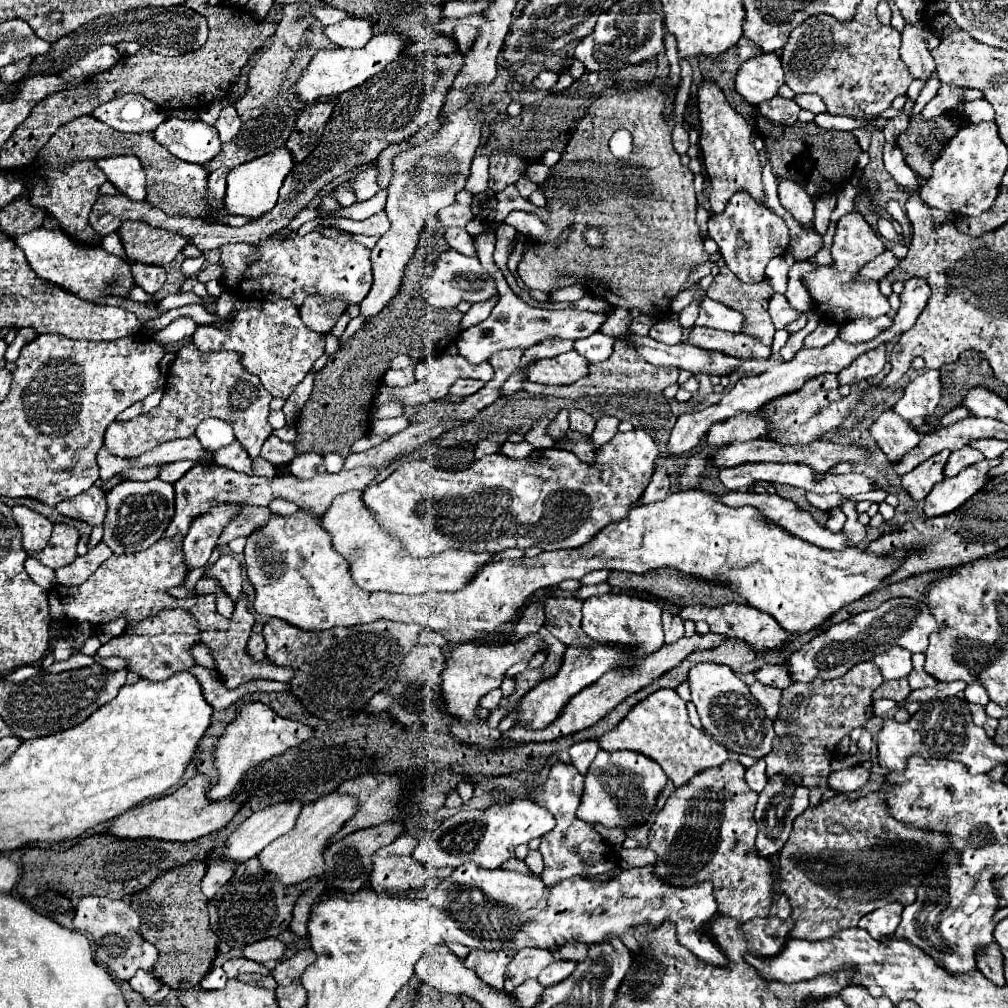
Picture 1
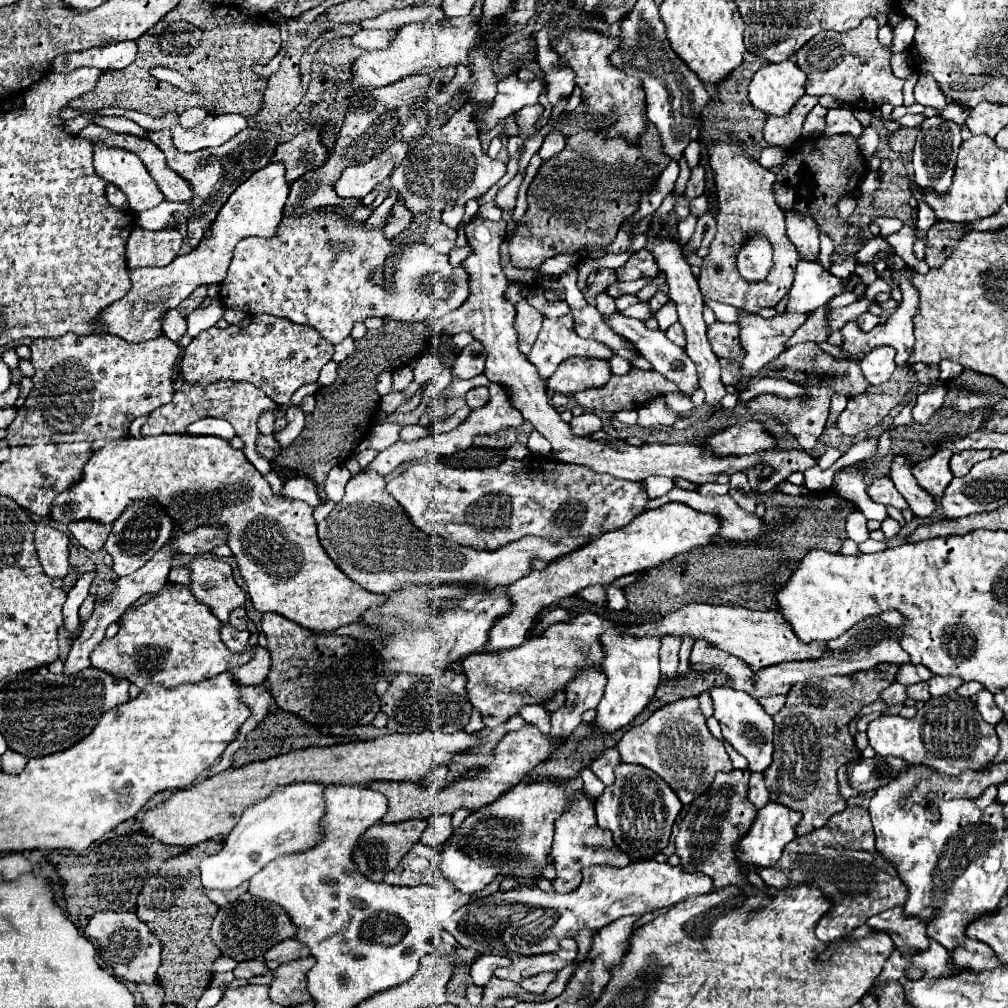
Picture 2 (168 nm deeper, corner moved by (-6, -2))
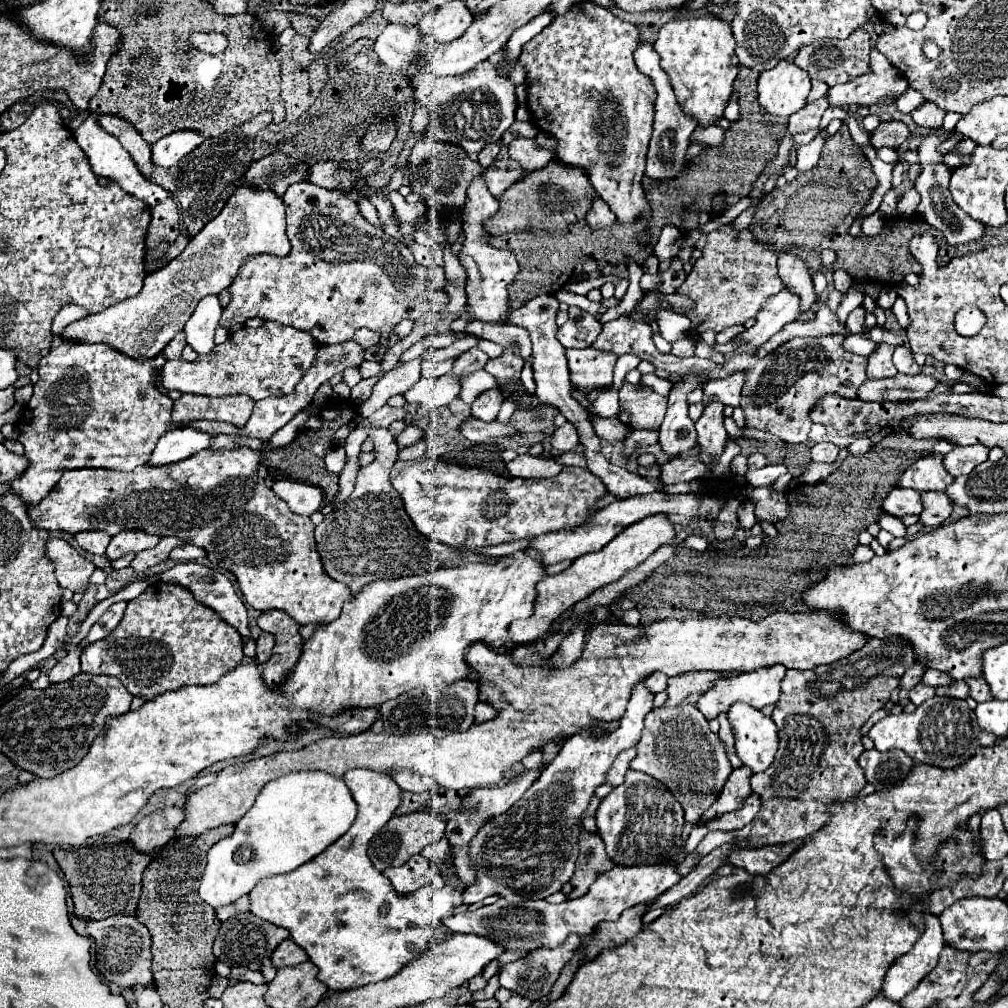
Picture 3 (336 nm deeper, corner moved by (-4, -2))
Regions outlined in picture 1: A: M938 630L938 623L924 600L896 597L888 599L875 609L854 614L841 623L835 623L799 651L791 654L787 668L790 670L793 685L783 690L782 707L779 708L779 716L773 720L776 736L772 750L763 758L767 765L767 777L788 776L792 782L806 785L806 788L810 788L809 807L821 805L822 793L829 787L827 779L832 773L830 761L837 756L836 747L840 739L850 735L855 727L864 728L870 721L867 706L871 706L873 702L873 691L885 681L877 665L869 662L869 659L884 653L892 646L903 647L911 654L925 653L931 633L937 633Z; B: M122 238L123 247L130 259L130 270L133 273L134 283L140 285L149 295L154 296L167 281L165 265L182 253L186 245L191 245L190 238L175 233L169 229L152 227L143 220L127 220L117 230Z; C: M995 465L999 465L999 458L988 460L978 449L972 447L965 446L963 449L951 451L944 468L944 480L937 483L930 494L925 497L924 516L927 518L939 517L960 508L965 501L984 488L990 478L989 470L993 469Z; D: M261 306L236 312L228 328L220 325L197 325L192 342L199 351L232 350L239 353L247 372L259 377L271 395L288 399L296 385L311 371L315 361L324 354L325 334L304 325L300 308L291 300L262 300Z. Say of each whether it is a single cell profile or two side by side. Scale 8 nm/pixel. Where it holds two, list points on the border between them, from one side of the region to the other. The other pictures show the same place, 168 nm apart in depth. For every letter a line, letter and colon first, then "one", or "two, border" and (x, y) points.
A: two, border (868, 662), (857, 662), (845, 673), (833, 678), (816, 677), (809, 681), (793, 682)
B: two, border (130, 262), (141, 260), (146, 263), (163, 266)
C: two, border (984, 459), (967, 465), (952, 476), (945, 477)
D: one

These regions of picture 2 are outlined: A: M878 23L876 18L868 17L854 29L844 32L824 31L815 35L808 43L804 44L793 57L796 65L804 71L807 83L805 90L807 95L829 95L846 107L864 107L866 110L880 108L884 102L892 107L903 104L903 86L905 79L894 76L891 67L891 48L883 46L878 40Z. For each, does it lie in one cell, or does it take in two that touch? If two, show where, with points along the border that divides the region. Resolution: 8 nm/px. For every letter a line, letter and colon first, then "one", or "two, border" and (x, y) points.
A: one

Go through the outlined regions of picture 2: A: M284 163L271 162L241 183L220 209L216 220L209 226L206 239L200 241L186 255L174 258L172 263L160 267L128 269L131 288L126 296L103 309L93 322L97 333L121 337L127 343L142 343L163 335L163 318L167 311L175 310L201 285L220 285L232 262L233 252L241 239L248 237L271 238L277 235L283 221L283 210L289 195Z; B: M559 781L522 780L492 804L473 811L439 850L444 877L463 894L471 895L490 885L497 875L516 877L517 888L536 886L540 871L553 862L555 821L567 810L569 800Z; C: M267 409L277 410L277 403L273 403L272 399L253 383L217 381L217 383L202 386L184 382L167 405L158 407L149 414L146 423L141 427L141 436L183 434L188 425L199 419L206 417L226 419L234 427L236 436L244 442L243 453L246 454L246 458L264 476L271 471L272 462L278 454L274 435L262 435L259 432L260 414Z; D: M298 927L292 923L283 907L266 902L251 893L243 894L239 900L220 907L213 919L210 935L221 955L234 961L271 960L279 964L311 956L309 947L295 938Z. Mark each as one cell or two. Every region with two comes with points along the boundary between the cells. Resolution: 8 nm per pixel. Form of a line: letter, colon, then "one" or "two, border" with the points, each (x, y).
A: one
B: one
C: two, border (260, 434), (255, 439), (255, 449), (271, 463)
D: two, border (294, 937), (280, 940), (272, 946), (263, 955), (265, 959)

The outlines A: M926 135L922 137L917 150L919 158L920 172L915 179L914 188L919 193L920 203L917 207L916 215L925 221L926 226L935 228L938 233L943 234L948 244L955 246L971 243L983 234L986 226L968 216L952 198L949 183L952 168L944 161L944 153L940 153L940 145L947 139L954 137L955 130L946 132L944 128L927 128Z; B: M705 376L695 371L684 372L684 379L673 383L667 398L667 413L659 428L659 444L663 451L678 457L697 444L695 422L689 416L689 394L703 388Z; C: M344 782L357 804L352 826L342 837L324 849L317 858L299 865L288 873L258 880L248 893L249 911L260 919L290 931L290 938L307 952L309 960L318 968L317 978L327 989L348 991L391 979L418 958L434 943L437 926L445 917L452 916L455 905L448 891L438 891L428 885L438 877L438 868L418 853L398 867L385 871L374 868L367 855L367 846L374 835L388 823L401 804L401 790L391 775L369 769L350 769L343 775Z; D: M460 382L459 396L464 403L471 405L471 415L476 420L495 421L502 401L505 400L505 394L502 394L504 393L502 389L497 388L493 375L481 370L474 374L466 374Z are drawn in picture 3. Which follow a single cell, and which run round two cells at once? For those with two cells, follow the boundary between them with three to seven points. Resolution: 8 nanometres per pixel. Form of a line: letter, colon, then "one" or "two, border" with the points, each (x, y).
A: one
B: one
C: two, border (383, 872), (391, 884), (402, 893), (410, 892), (425, 884), (427, 885)
D: two, border (496, 388), (484, 390), (471, 404)

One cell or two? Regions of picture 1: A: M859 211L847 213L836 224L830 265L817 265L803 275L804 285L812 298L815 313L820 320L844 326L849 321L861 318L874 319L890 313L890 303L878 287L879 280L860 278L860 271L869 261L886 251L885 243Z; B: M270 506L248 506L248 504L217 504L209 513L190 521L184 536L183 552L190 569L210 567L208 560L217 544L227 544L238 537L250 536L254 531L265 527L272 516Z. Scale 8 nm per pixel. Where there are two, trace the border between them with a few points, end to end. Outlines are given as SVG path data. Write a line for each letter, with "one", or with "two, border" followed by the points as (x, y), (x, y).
A: one
B: two, border (249, 506), (245, 507), (225, 526), (219, 535), (218, 542)

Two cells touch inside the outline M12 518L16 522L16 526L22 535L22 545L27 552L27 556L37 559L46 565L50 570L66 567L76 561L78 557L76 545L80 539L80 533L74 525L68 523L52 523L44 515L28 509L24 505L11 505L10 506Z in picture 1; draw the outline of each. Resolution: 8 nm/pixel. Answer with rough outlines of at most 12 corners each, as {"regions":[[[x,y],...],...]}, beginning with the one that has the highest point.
{"regions":[[[24,505],[10,509],[26,552],[44,548],[53,523]],[[53,523],[48,544],[27,556],[50,570],[78,557],[80,533],[74,525]]]}

